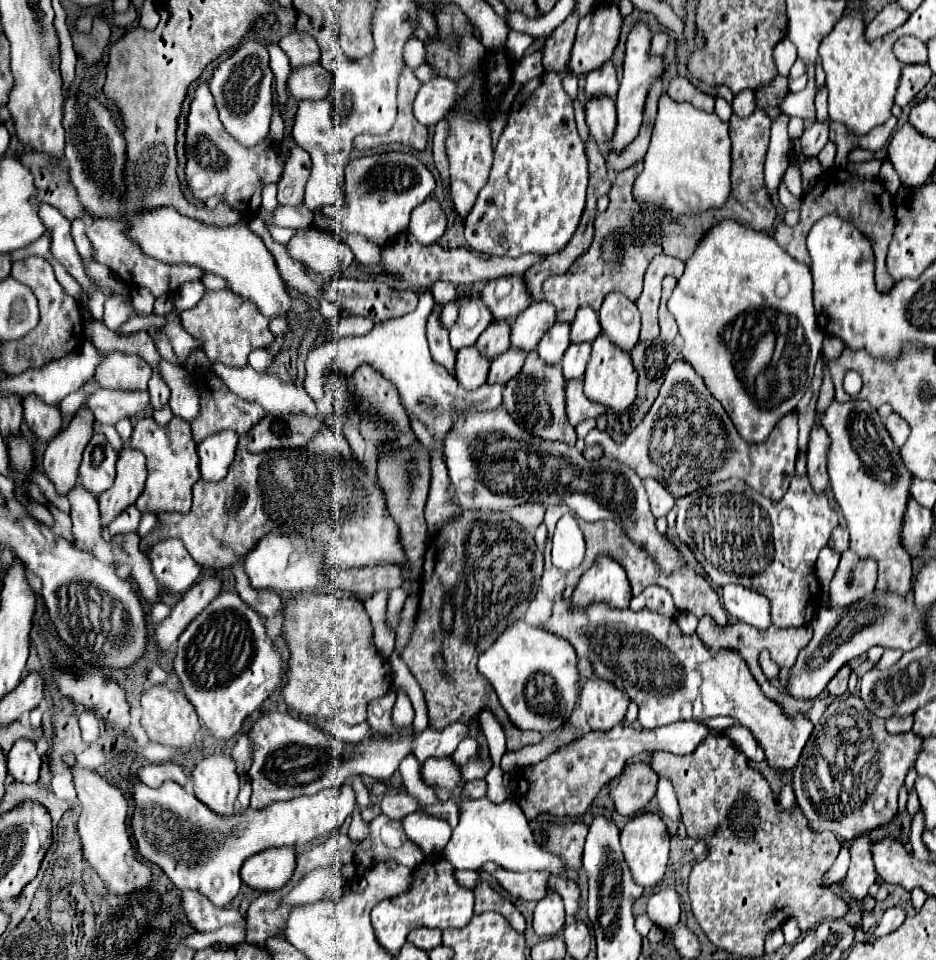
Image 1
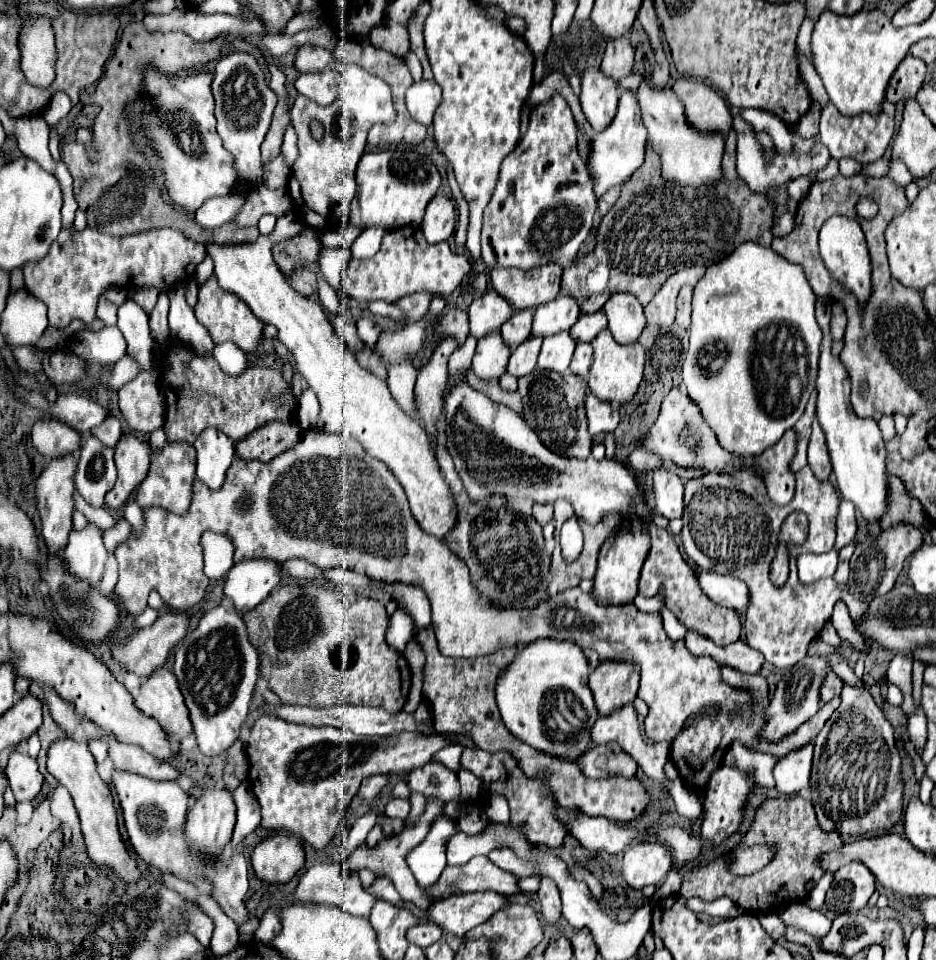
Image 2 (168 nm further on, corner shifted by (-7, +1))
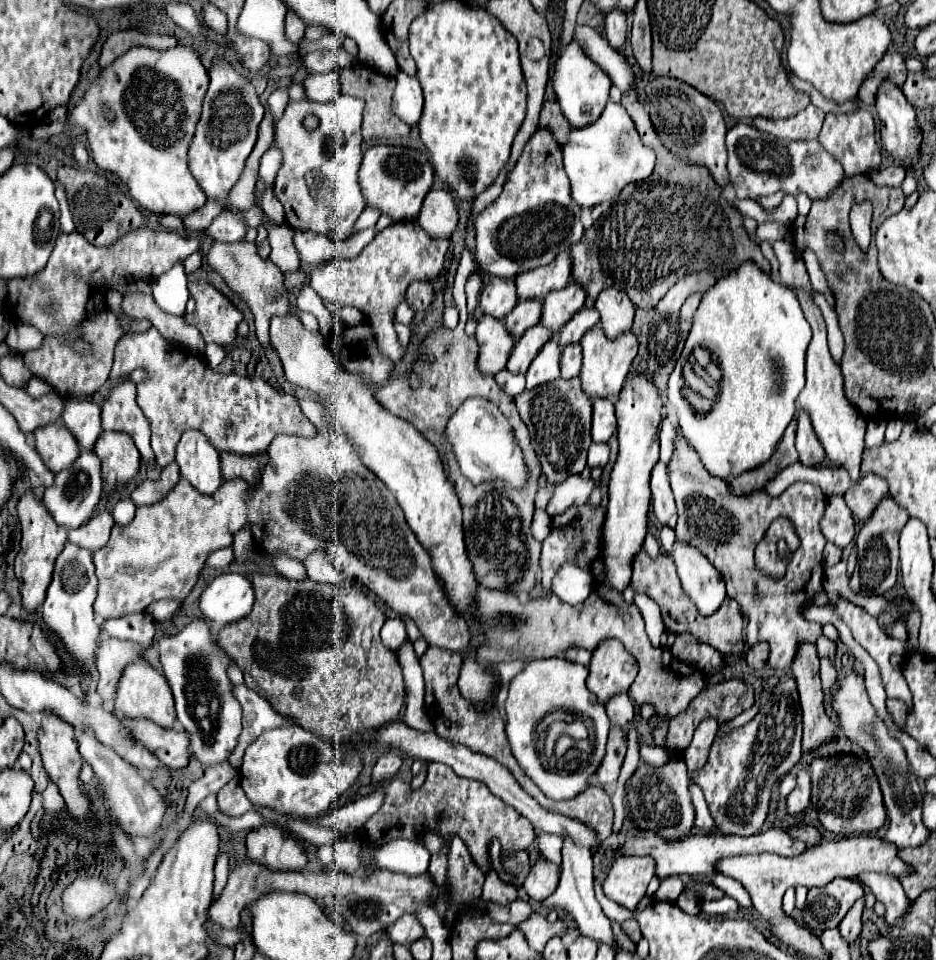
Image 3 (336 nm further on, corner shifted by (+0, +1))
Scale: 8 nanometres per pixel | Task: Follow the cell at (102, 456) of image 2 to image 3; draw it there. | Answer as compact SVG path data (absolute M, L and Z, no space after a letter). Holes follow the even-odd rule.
M82 453L72 469L66 469L66 471L60 471L54 475L54 485L46 487L42 503L60 527L74 529L92 517L92 513L100 501L100 495L102 495L100 461L94 453Z

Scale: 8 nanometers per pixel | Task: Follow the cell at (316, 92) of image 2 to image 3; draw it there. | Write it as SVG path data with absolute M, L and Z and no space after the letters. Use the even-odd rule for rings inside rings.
M338 71L324 73L324 75L308 75L304 81L304 89L310 101L328 103L340 95L340 79Z

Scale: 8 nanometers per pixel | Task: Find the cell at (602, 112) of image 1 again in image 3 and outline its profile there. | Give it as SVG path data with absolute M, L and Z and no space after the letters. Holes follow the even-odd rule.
M572 39L568 45L556 43L556 61L554 61L554 73L552 73L552 89L556 93L556 101L568 119L572 127L586 127L594 123L606 101L608 101L608 91L612 87L612 81L606 71L602 71L600 65L596 65L584 51L584 47Z

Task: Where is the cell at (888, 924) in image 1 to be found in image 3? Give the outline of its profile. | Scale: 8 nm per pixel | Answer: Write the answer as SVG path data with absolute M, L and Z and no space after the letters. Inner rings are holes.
M864 897L858 899L858 901L852 905L852 909L846 913L846 917L842 919L842 923L838 925L842 939L846 939L846 941L850 941L850 943L858 939L860 929L862 929L862 909L864 909Z

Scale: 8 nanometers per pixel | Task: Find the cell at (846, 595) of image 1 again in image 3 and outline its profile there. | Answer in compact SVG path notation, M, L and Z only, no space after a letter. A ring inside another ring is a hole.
M886 495L880 501L880 505L876 505L874 513L862 525L860 533L856 535L858 561L856 561L856 569L850 577L850 585L856 593L884 595L886 591L890 591L894 587L896 573L898 573L898 537L908 519L910 519L910 515L906 513L906 509L902 509L890 495Z

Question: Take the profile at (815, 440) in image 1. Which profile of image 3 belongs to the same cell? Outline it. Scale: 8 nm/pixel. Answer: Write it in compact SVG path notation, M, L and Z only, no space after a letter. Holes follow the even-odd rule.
M800 409L796 417L796 451L800 455L800 463L804 465L820 465L824 461L822 443L818 441L810 415L804 409Z

